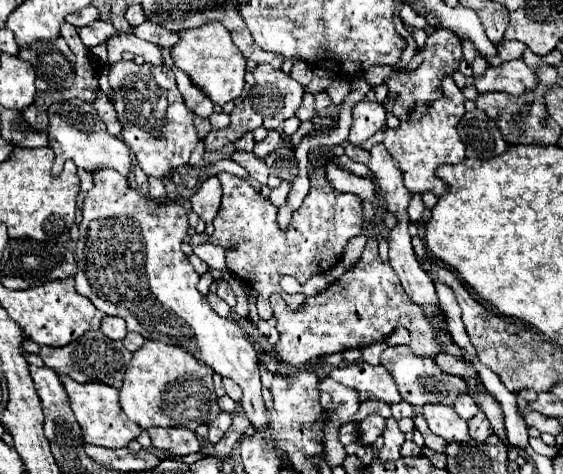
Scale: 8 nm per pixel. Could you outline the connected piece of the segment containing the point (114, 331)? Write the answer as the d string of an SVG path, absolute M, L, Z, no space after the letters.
M104 316L102 328L100 328L110 340L122 340L126 336L126 324L122 318L112 318L112 316Z

